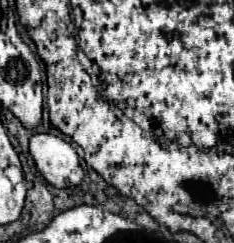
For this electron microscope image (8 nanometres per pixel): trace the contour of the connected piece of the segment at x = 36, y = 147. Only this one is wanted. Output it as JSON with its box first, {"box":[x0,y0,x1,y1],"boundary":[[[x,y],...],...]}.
{"box":[29,134,83,188],"boundary":[[[33,134],[29,152],[37,170],[55,188],[77,186],[83,180],[83,168],[75,148],[53,134]]]}

